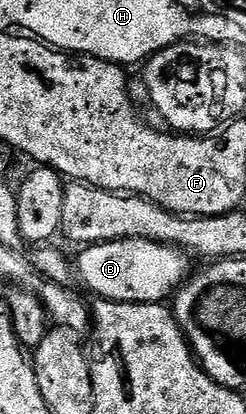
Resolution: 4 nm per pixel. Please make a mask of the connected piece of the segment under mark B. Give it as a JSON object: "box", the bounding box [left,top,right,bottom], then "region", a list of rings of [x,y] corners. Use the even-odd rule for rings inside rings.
{"box":[74,238,189,302],"region":[[[119,238],[116,242],[97,242],[83,247],[80,259],[74,266],[80,269],[80,278],[93,290],[96,298],[106,298],[109,302],[159,302],[171,299],[189,277],[189,255],[179,246],[165,246],[163,242],[142,240],[141,238]]]}

